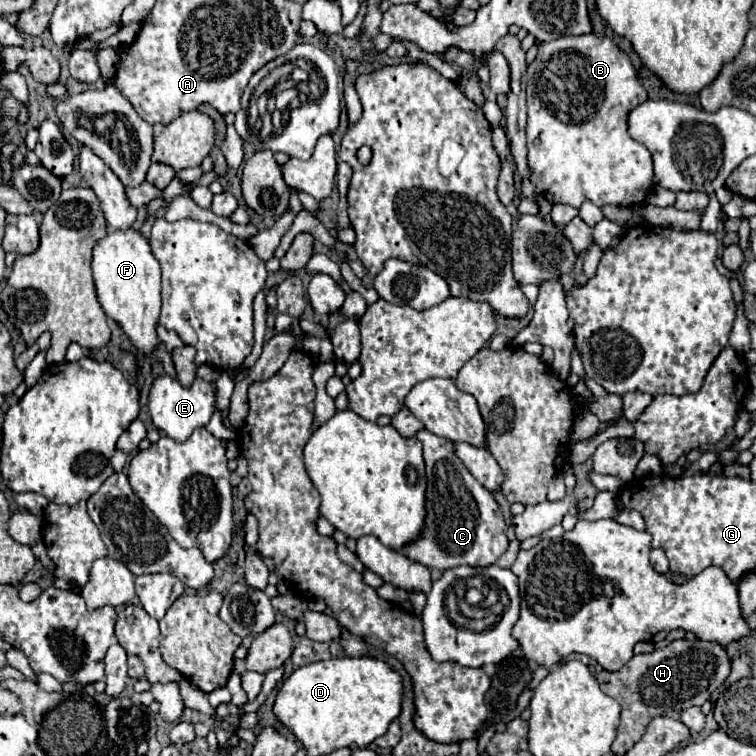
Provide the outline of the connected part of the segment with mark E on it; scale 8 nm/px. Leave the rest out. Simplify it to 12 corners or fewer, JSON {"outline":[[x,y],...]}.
{"outline":[[154,377],[148,411],[158,431],[186,441],[208,425],[214,385]]}

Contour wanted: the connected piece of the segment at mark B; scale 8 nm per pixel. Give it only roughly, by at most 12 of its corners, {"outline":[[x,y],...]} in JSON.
{"outline":[[610,37],[540,43],[528,163],[552,205],[640,207],[648,101]]}

